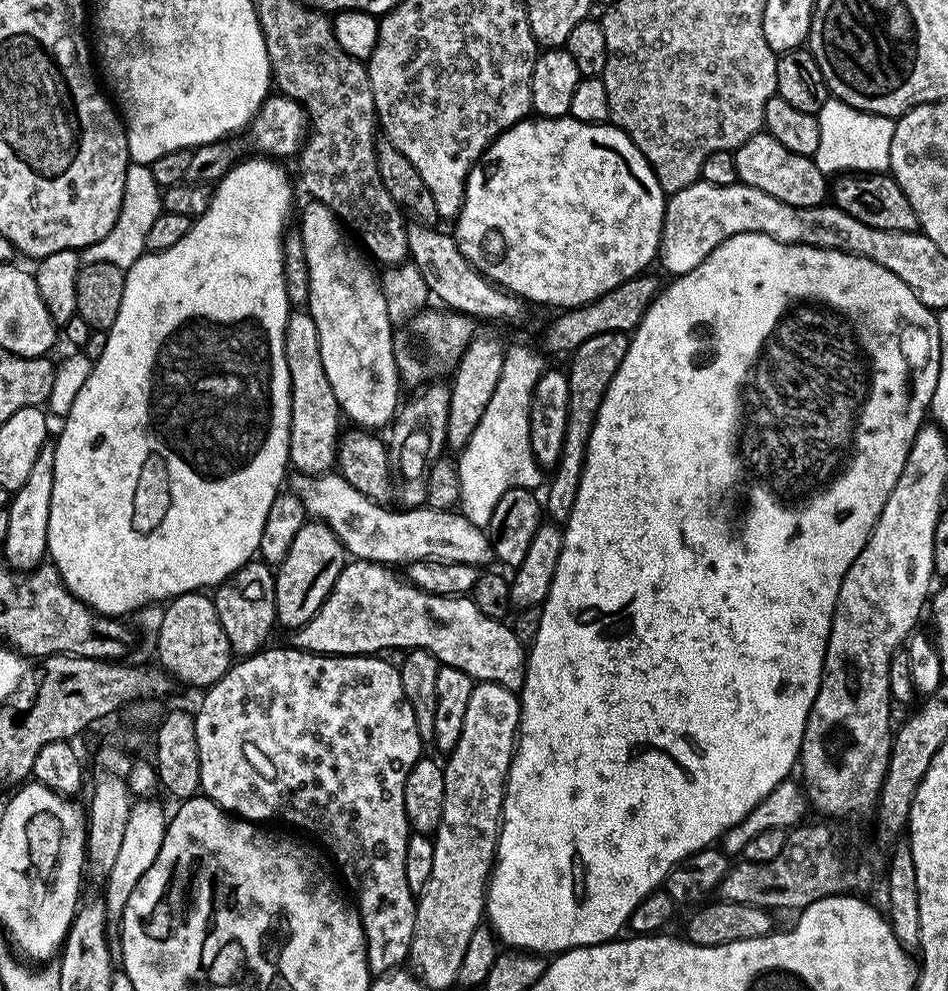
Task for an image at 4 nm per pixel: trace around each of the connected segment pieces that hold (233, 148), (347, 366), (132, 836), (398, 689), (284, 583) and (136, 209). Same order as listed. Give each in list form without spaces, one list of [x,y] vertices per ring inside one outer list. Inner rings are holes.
[[[270,94],[264,100],[262,107],[256,112],[255,118],[246,129],[246,134],[225,137],[214,143],[202,144],[191,151],[188,169],[186,169],[185,185],[208,186],[217,183],[243,157],[242,152],[251,145],[255,153],[281,158],[280,156],[295,157],[304,147],[305,139],[310,131],[306,123],[306,113],[294,98],[283,94]]]
[[[309,199],[307,203],[300,212],[298,231],[306,246],[306,262],[310,270],[310,298],[306,311],[314,318],[314,326],[318,326],[322,366],[326,370],[326,378],[330,378],[330,390],[334,390],[334,398],[340,403],[341,413],[347,419],[349,416],[356,423],[353,425],[357,429],[380,430],[376,428],[383,424],[384,427],[391,425],[402,400],[400,371],[396,369],[392,345],[394,325],[386,314],[386,298],[380,289],[380,277],[341,220],[317,200]]]
[[[142,798],[133,803],[130,816],[126,820],[125,837],[122,838],[117,861],[104,878],[106,888],[102,893],[102,899],[104,908],[107,911],[107,948],[110,950],[111,962],[114,966],[120,966],[124,963],[119,927],[124,918],[126,902],[130,900],[131,894],[136,889],[138,882],[143,878],[145,871],[154,864],[154,859],[157,858],[162,842],[165,840],[168,814],[154,801],[155,799],[152,798]]]
[[[291,646],[285,648],[265,647],[263,650],[254,653],[252,656],[245,656],[237,659],[231,665],[231,668],[220,681],[208,688],[203,693],[204,696],[200,700],[200,709],[195,709],[196,718],[196,737],[198,738],[198,762],[200,763],[200,792],[207,796],[209,800],[213,800],[219,808],[223,808],[225,812],[239,816],[242,820],[251,820],[253,822],[272,822],[275,816],[281,816],[288,824],[293,824],[296,828],[305,828],[308,832],[320,836],[320,840],[336,855],[336,864],[344,871],[344,876],[352,884],[360,884],[360,893],[354,896],[355,903],[358,905],[360,914],[360,924],[364,927],[364,953],[368,956],[368,970],[372,974],[383,974],[386,972],[395,972],[401,967],[400,964],[409,959],[412,950],[412,939],[414,938],[414,918],[416,917],[416,901],[417,897],[410,890],[410,886],[406,882],[406,846],[408,845],[408,837],[410,829],[408,819],[406,818],[406,810],[404,809],[404,787],[406,786],[406,774],[410,774],[410,770],[422,758],[422,741],[418,734],[418,726],[414,722],[414,710],[410,706],[410,702],[406,698],[406,690],[402,690],[402,678],[400,677],[400,669],[395,663],[384,660],[383,655],[373,654],[371,656],[322,656],[318,652],[301,652],[300,649]]]
[[[309,519],[298,530],[286,558],[275,569],[276,578],[276,623],[282,629],[301,628],[326,602],[338,574],[346,563],[342,542],[332,533],[330,526]]]
[[[142,162],[129,163],[126,174],[126,185],[123,186],[123,204],[119,210],[119,216],[115,220],[114,229],[106,234],[106,237],[81,251],[81,261],[84,264],[97,264],[98,262],[110,262],[125,270],[142,256],[146,242],[147,231],[151,223],[163,212],[163,193],[159,184],[154,182],[152,169]]]

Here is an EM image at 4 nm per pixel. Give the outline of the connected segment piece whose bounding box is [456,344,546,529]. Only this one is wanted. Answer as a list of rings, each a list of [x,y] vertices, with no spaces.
[[[522,344],[507,345],[497,389],[477,429],[457,455],[460,488],[458,508],[468,521],[479,528],[488,526],[494,506],[508,490],[520,488],[533,491],[543,485],[543,469],[537,464],[530,447],[529,404],[533,388],[545,368],[543,360],[528,347]]]

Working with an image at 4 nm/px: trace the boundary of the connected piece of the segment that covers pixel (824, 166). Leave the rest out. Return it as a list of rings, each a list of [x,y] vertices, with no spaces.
[[[829,98],[820,107],[818,115],[822,130],[822,138],[818,142],[818,150],[814,157],[818,170],[825,174],[889,171],[890,138],[894,138],[896,125],[893,117],[875,116],[835,98]]]

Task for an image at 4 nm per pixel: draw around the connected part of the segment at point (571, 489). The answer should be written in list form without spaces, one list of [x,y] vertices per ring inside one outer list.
[[[611,332],[610,334],[594,334],[587,342],[582,342],[575,352],[571,353],[572,360],[566,365],[568,374],[568,421],[566,422],[566,438],[562,442],[562,454],[558,458],[552,481],[547,481],[548,493],[542,496],[542,508],[547,519],[552,522],[566,522],[574,510],[574,502],[578,502],[578,486],[582,482],[584,459],[588,453],[590,434],[594,430],[594,422],[598,418],[598,410],[602,406],[602,398],[606,398],[606,390],[618,374],[618,366],[622,366],[622,358],[626,358],[629,333]]]

